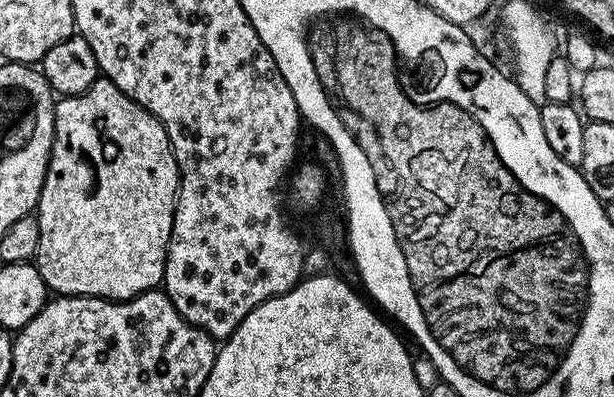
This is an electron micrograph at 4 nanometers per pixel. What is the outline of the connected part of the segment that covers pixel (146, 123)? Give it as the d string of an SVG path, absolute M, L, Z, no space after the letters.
M99 76L91 84L89 90L81 94L70 94L56 99L53 108L53 147L47 164L47 172L43 180L41 195L35 207L39 220L39 248L35 265L43 276L46 287L61 296L84 296L87 298L107 298L110 300L124 300L134 298L162 285L165 276L165 251L169 244L171 228L173 227L173 210L177 207L177 191L179 189L179 175L177 161L173 155L173 145L169 142L163 124L150 110L144 110L135 100L128 98L109 78Z

